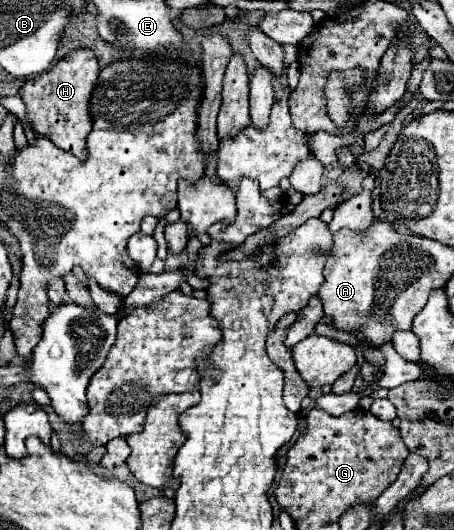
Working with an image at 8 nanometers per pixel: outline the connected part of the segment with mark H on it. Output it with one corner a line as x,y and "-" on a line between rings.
76,49
68,57
60,59
48,71
28,79
20,87
20,97
26,103
28,119
34,131
52,137
52,141
70,151
76,157
86,157
86,133
92,129
92,119
88,113
88,101
92,97
92,89
96,85
96,77
100,73
98,59
92,49

